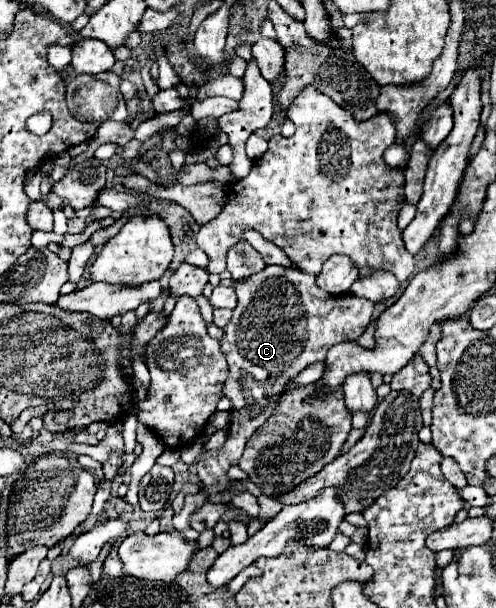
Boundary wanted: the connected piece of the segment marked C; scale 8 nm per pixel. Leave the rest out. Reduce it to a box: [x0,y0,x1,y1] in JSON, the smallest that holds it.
[172,266,374,541]

